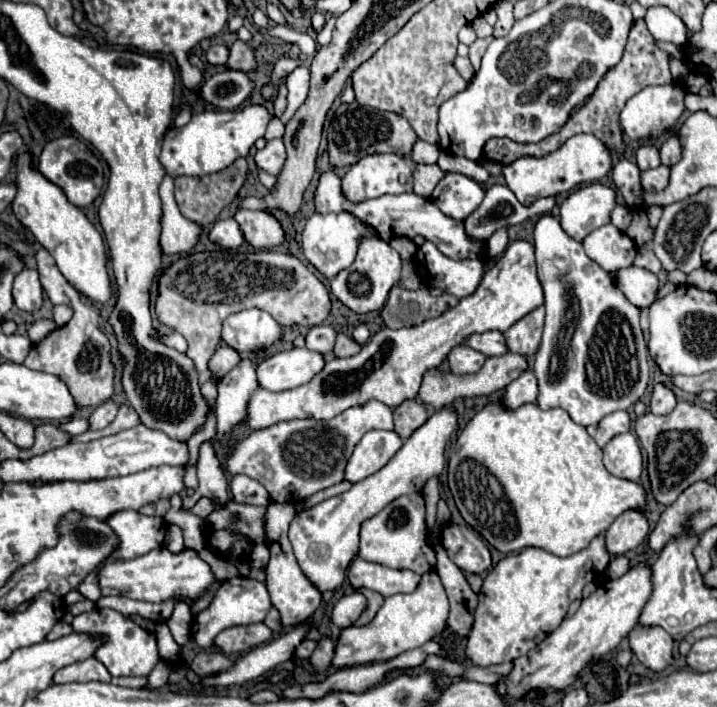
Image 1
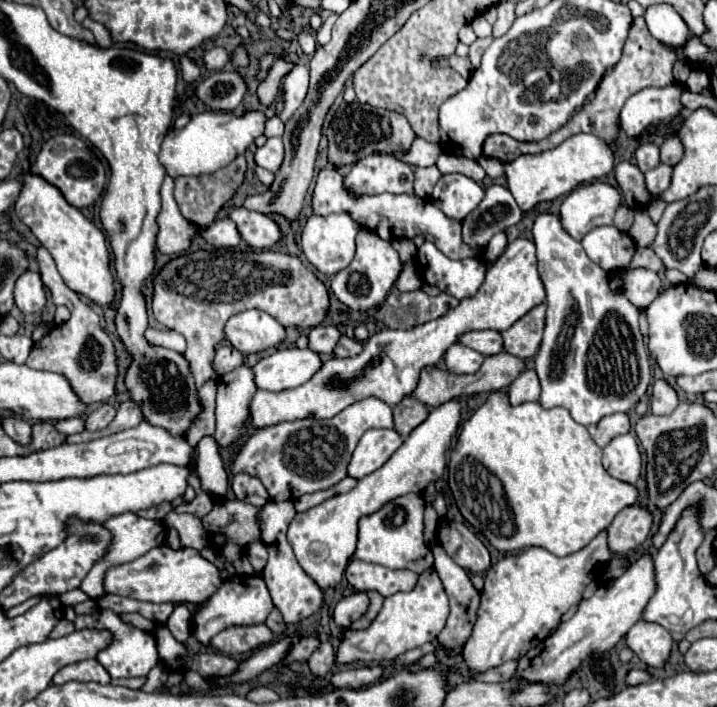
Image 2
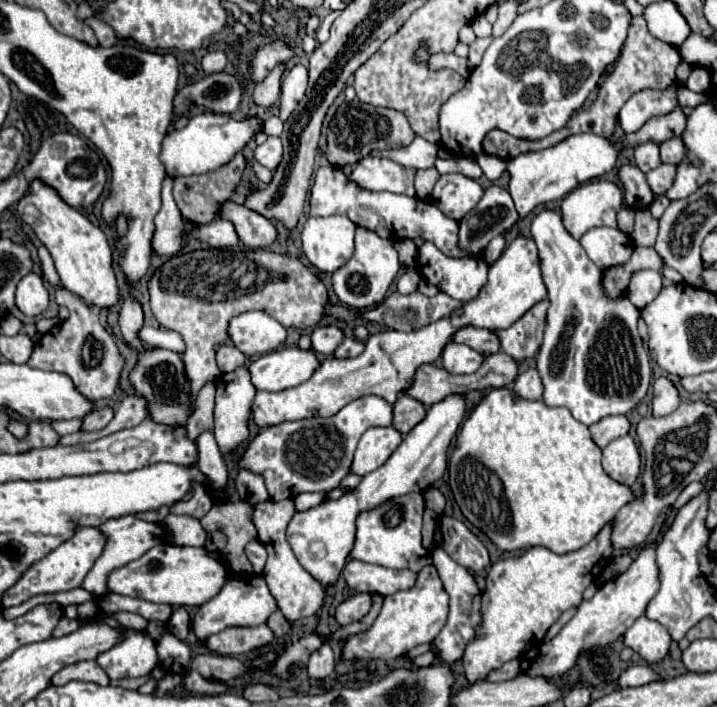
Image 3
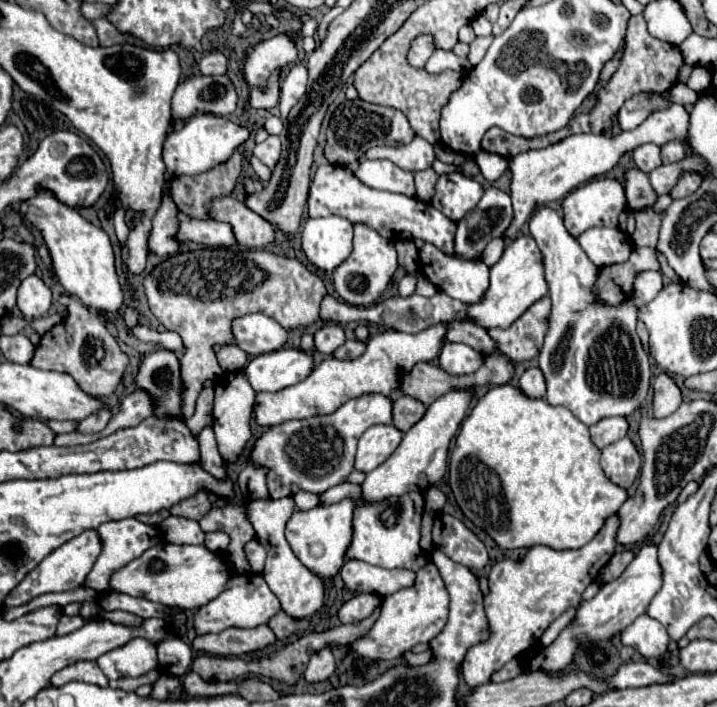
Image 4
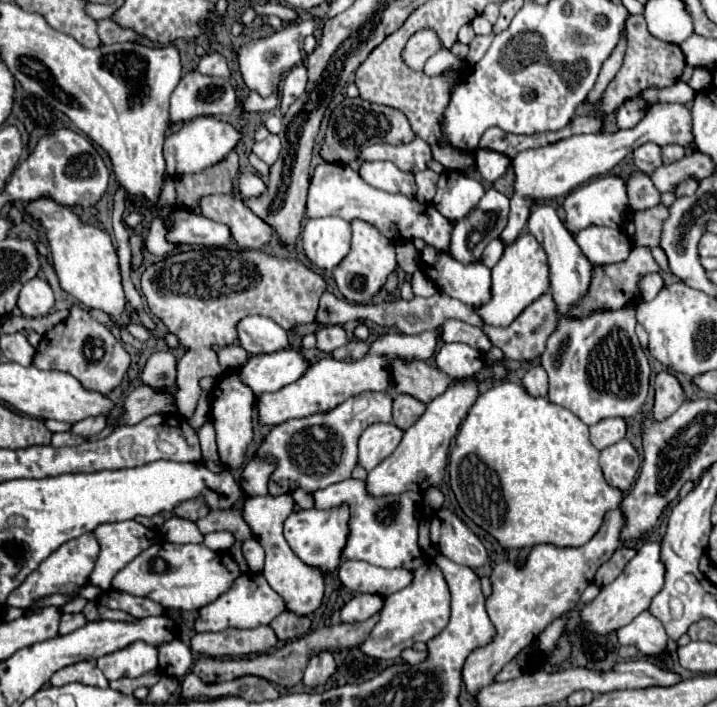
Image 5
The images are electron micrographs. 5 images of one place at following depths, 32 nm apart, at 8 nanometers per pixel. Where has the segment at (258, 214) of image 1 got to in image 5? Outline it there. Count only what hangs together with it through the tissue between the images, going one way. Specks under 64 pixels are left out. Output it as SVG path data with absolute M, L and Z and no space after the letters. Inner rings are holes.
M208 196L200 200L202 214L210 220L230 226L232 240L240 248L262 248L272 238L272 228L260 220L248 206L236 206L234 196Z

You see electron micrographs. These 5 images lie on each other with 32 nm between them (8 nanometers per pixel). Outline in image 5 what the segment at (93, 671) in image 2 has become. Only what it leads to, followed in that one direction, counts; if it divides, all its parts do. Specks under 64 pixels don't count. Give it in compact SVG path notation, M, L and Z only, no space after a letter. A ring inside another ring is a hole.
M94 660L76 662L72 666L66 666L50 678L52 686L64 686L64 684L70 684L70 682L82 682L82 684L92 684L92 686L98 686L98 688L108 688L108 680L100 672L100 668L96 666Z

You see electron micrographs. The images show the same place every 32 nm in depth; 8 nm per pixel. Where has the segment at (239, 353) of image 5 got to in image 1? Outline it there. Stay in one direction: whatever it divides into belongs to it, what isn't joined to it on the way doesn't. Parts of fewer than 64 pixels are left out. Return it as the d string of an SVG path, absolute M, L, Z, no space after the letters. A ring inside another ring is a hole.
M220 344L208 362L208 368L212 372L212 380L218 382L220 378L224 378L238 362L240 362L240 354L234 348Z

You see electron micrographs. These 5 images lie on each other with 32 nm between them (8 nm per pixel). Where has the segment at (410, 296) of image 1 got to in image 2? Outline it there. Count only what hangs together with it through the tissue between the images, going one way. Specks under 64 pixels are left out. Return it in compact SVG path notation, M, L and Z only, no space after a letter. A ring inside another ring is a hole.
M394 288L376 310L376 318L388 328L414 328L444 316L448 310L456 308L456 304L456 298L444 292L438 296L428 296L424 290L400 292Z

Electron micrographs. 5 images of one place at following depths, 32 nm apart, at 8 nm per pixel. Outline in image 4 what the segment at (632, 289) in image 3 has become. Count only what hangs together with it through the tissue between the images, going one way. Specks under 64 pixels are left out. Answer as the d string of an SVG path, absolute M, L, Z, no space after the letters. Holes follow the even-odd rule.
M652 270L640 272L640 274L636 274L630 302L640 308L640 306L652 302L660 290L662 290L662 274L660 272L652 272Z

